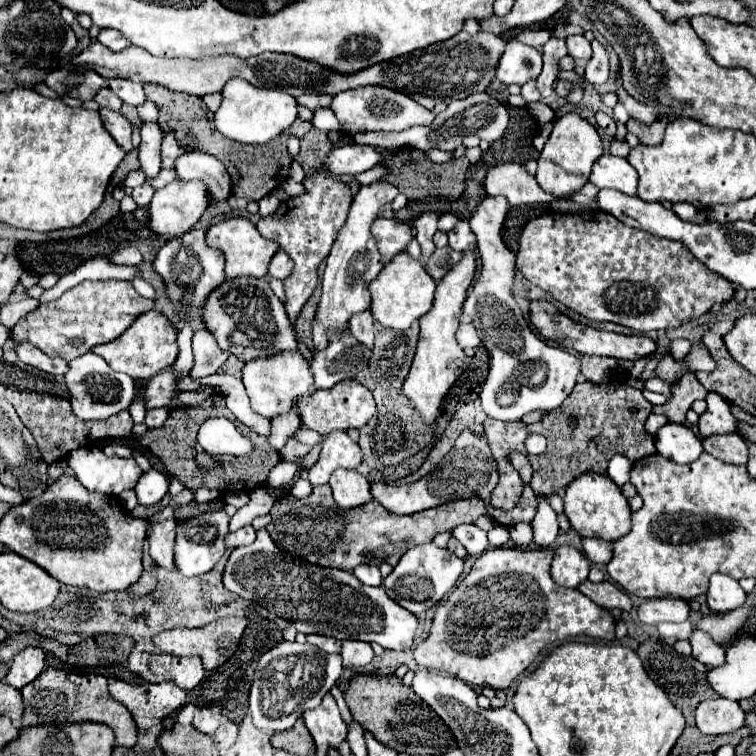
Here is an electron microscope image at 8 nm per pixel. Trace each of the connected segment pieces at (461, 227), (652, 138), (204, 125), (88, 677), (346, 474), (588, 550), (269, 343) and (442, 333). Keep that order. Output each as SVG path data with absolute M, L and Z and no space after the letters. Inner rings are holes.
M460 220L450 232L448 232L448 244L452 250L458 250L458 252L466 252L466 250L472 250L476 248L476 236L474 232L470 230L468 222L466 220Z
M630 118L630 120L626 122L626 128L628 128L628 132L636 134L642 144L646 144L646 146L658 146L658 144L662 142L662 138L664 138L666 122L664 122L664 120L656 120L656 122L652 122L652 124L644 124L644 122L640 122L640 120Z
M144 84L144 92L146 92L146 98L158 106L160 128L164 132L166 130L172 132L184 150L200 150L200 152L212 154L214 158L218 158L220 162L226 164L226 170L232 176L232 194L234 196L258 202L272 190L280 188L280 184L288 178L292 156L286 148L286 132L282 132L280 136L276 136L276 140L272 140L264 146L236 144L236 142L220 136L220 132L216 132L216 128L212 128L210 122L206 122L208 120L206 116L200 116L200 114L204 114L204 110L200 112L202 102L196 100L196 96L172 92L158 84Z
M46 668L32 684L22 688L24 698L24 716L22 726L34 724L60 724L60 722L76 722L76 720L92 720L110 726L116 734L116 744L132 748L136 744L136 724L128 712L128 708L116 702L106 688L108 680L98 674L68 674L64 670ZM48 712L60 718L48 718Z
M336 470L330 476L332 498L342 510L364 506L372 500L370 482L356 470Z
M582 538L582 550L594 564L606 564L612 558L612 544L600 538Z
M238 278L226 280L220 288L216 288L208 296L204 304L202 320L208 332L210 332L210 318L212 324L216 318L216 332L212 328L212 336L216 338L220 348L232 352L242 362L272 356L272 352L296 350L296 340L286 310L270 290L266 278L242 278L242 284Z
M466 252L462 256L462 260L440 280L440 284L436 286L436 296L434 296L432 308L428 310L428 314L424 314L420 318L418 348L416 348L416 356L412 360L412 368L404 380L402 390L410 398L414 408L422 414L426 424L434 424L444 394L452 388L456 378L470 366L470 358L458 346L454 334L460 324L462 304L466 300L466 292L474 280L474 274L476 274L476 254Z

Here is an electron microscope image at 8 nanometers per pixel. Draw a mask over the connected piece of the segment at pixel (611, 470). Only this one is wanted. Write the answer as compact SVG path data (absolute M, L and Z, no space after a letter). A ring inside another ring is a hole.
M614 454L610 464L608 464L608 476L618 484L624 486L630 480L630 470L632 470L632 460L628 456Z

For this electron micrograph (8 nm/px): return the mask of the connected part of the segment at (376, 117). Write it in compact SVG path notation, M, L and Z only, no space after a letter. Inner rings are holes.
M362 86L362 88L340 92L332 100L332 110L348 134L366 132L366 130L394 132L394 130L406 130L412 126L428 126L434 120L434 112L426 110L406 94L390 90L386 86Z

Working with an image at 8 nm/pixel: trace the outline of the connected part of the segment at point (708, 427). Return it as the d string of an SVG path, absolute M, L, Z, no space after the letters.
M708 392L706 396L708 410L700 414L698 420L698 430L702 436L712 436L712 434L728 434L736 430L736 418L730 412L728 400L718 396L716 392Z

